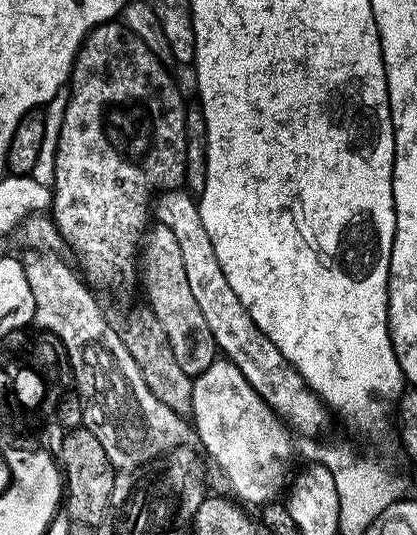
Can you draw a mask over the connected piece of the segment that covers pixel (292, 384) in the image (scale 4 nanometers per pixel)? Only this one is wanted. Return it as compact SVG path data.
M186 190L160 191L153 200L153 216L158 223L169 226L169 230L173 230L174 236L177 237L177 242L181 246L181 255L183 255L185 275L189 278L189 287L193 298L197 298L197 307L201 309L201 314L205 314L205 322L213 334L216 349L226 359L234 362L237 370L241 370L241 374L245 374L245 382L249 382L249 386L253 386L253 390L257 390L257 394L261 394L264 402L274 409L276 415L286 421L296 433L298 433L297 431L304 432L307 438L318 437L315 436L318 432L323 432L330 426L331 419L333 419L332 413L323 403L323 399L309 387L305 378L301 378L301 374L285 358L285 354L281 354L281 350L277 350L277 346L273 346L273 342L269 342L269 338L265 338L265 334L261 334L261 330L257 326L257 322L253 322L249 310L245 306L241 306L241 298L237 298L237 294L233 294L233 286L229 286L229 282L225 279L225 270L221 270L221 262L217 262L217 253L213 250L213 242L209 242L209 234L201 222L196 197Z

